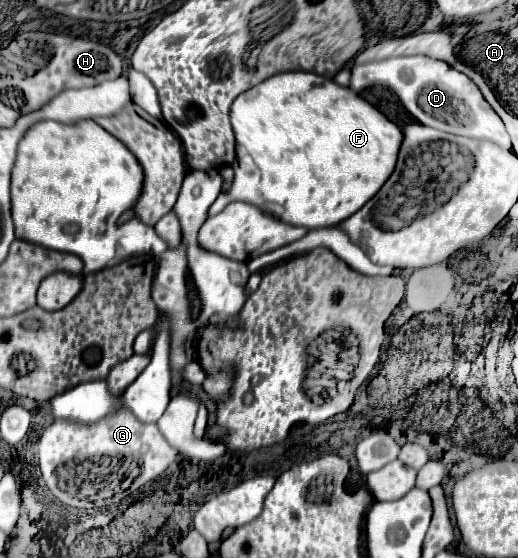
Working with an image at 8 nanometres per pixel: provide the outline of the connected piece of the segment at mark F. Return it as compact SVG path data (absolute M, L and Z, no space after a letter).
M310 71L278 73L278 75L270 77L270 79L264 79L260 85L254 85L252 89L244 91L242 95L238 95L234 99L234 103L230 107L230 121L232 121L232 129L234 129L234 135L236 135L236 161L232 163L232 167L234 167L234 183L232 183L232 189L228 193L220 195L214 201L208 215L220 213L230 201L246 201L246 203L252 203L252 205L278 203L278 205L284 207L282 221L286 221L290 225L298 225L298 227L306 227L306 229L320 229L320 227L338 225L340 221L348 219L358 209L362 209L364 203L386 183L386 179L392 175L392 171L396 167L398 151L400 151L400 145L402 145L402 129L396 123L392 123L388 117L384 117L376 107L372 107L368 101L364 101L352 89L340 87L332 79L324 79L322 75L316 75L316 73L310 73Z

